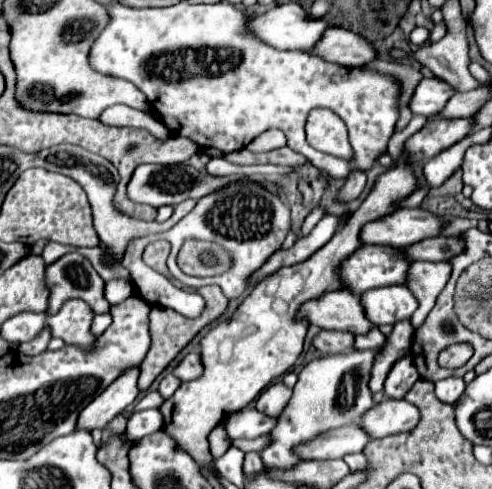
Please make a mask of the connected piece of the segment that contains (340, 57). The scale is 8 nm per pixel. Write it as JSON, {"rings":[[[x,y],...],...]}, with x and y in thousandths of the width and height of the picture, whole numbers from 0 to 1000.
{"rings":[[[665,57],[661,74],[648,78],[648,86],[636,94],[636,102],[628,102],[628,110],[652,115],[657,123],[677,131],[726,139],[762,119],[762,98],[758,90],[742,86],[734,74],[709,61]]]}

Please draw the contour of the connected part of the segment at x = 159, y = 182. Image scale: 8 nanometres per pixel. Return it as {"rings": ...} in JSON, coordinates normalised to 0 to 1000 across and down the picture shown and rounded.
{"rings":[[[287,335],[274,352],[270,364],[258,376],[258,401],[270,413],[283,417],[303,417],[303,421],[331,421],[331,417],[364,417],[380,405],[409,405],[425,393],[437,393],[441,384],[453,384],[465,368],[461,364],[437,364],[425,360],[421,352],[400,352],[392,339],[384,335],[364,335],[364,356],[360,356],[360,339],[348,335]]]}

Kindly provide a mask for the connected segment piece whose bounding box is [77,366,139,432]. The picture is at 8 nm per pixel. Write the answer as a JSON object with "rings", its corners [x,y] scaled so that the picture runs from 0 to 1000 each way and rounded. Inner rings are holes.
{"rings":[[[270,748],[254,757],[230,785],[222,785],[165,847],[157,859],[157,879],[185,883],[189,875],[209,875],[230,851],[246,847],[283,806],[278,793],[283,753]]]}

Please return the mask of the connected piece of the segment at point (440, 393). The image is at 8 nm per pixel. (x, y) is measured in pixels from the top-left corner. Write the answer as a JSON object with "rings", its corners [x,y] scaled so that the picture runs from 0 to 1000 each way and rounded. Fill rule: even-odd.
{"rings":[[[913,769],[913,773],[900,773],[900,777],[884,781],[888,814],[896,822],[909,822],[909,826],[925,826],[941,798],[945,798],[945,781],[933,769]]]}

